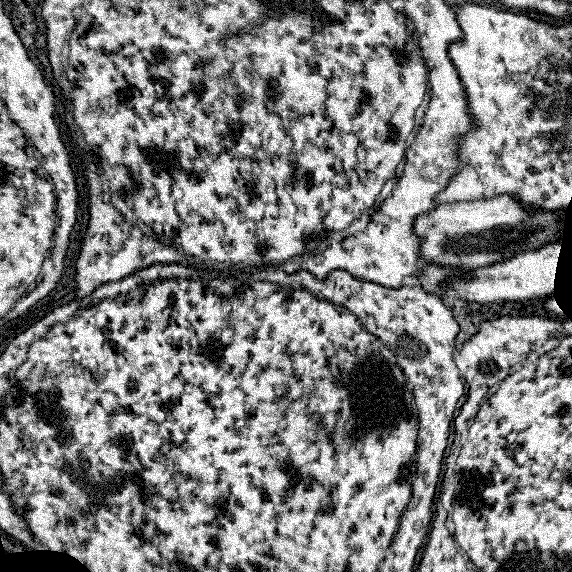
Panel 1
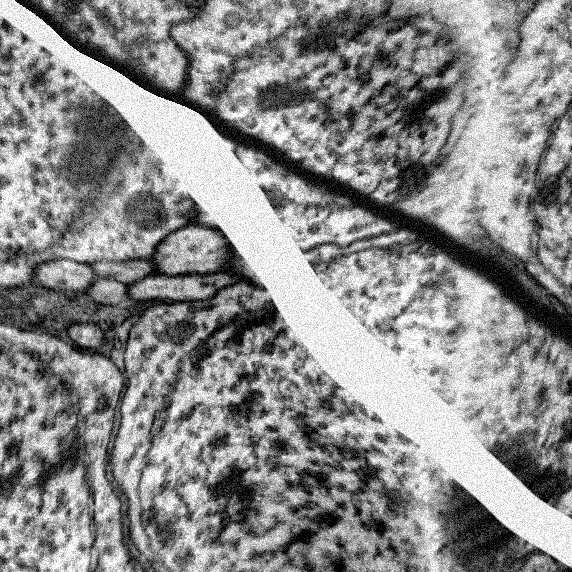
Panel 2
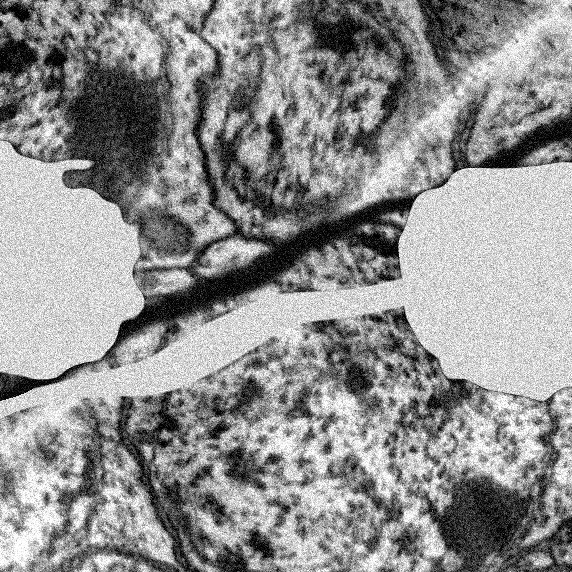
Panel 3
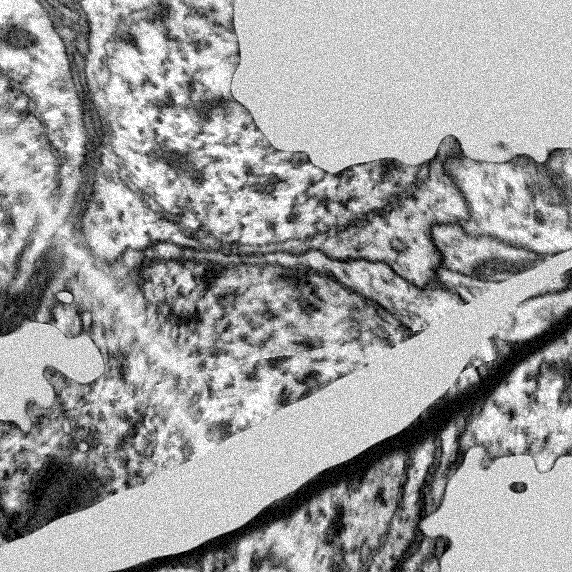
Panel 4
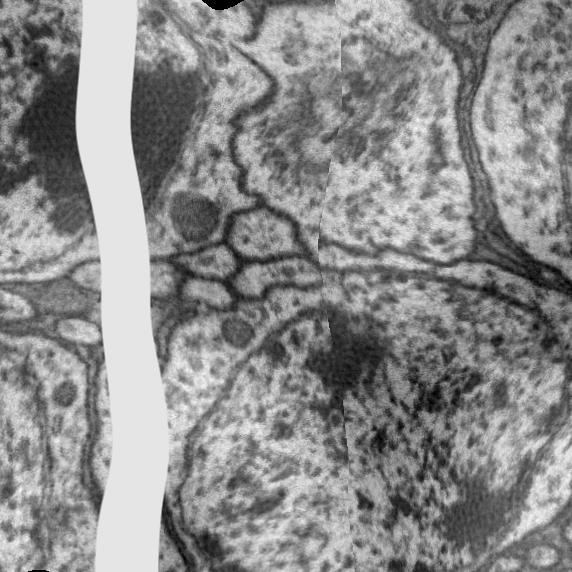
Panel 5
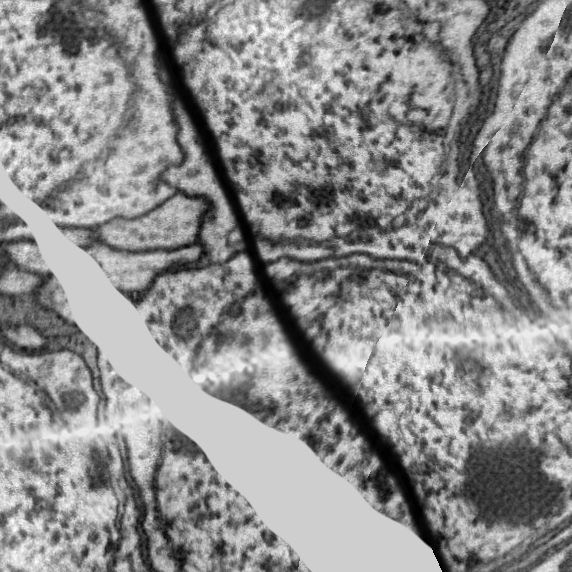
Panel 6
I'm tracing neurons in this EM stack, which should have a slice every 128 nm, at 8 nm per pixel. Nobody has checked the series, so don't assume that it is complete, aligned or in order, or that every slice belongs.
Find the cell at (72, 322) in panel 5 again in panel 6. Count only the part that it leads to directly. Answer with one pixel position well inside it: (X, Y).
(25, 337)

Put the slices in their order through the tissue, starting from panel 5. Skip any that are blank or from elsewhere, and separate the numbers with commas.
5, 3, 2, 6, 4, 1

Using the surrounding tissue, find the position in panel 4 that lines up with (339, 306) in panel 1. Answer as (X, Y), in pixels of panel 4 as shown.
(370, 300)

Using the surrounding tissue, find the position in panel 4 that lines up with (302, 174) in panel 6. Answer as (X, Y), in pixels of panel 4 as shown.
(278, 172)

